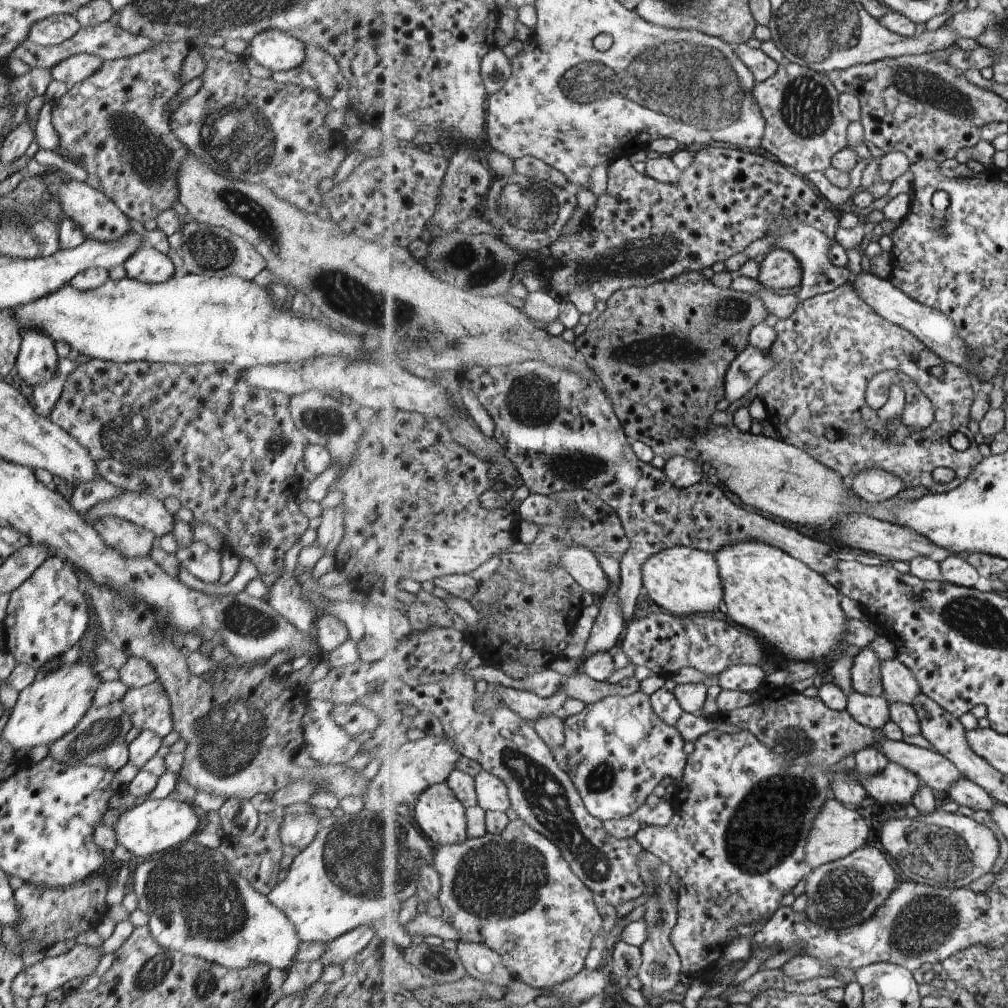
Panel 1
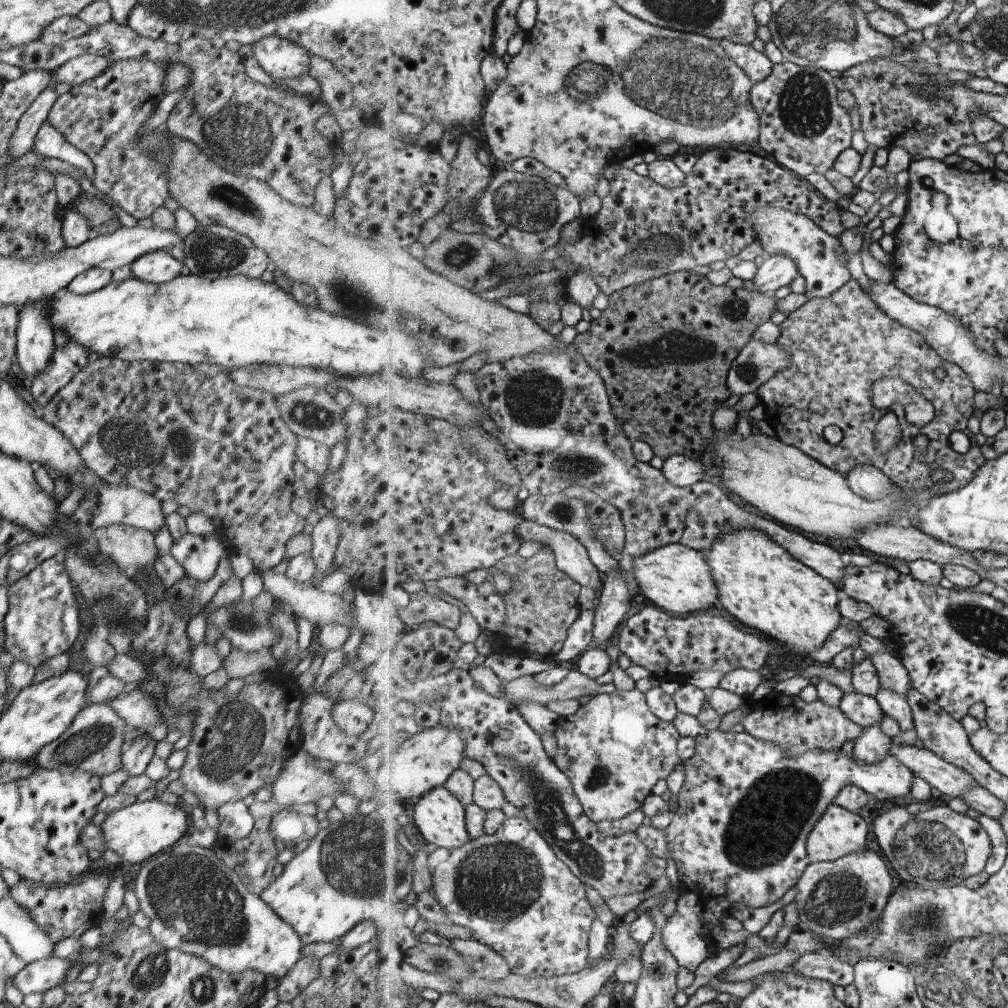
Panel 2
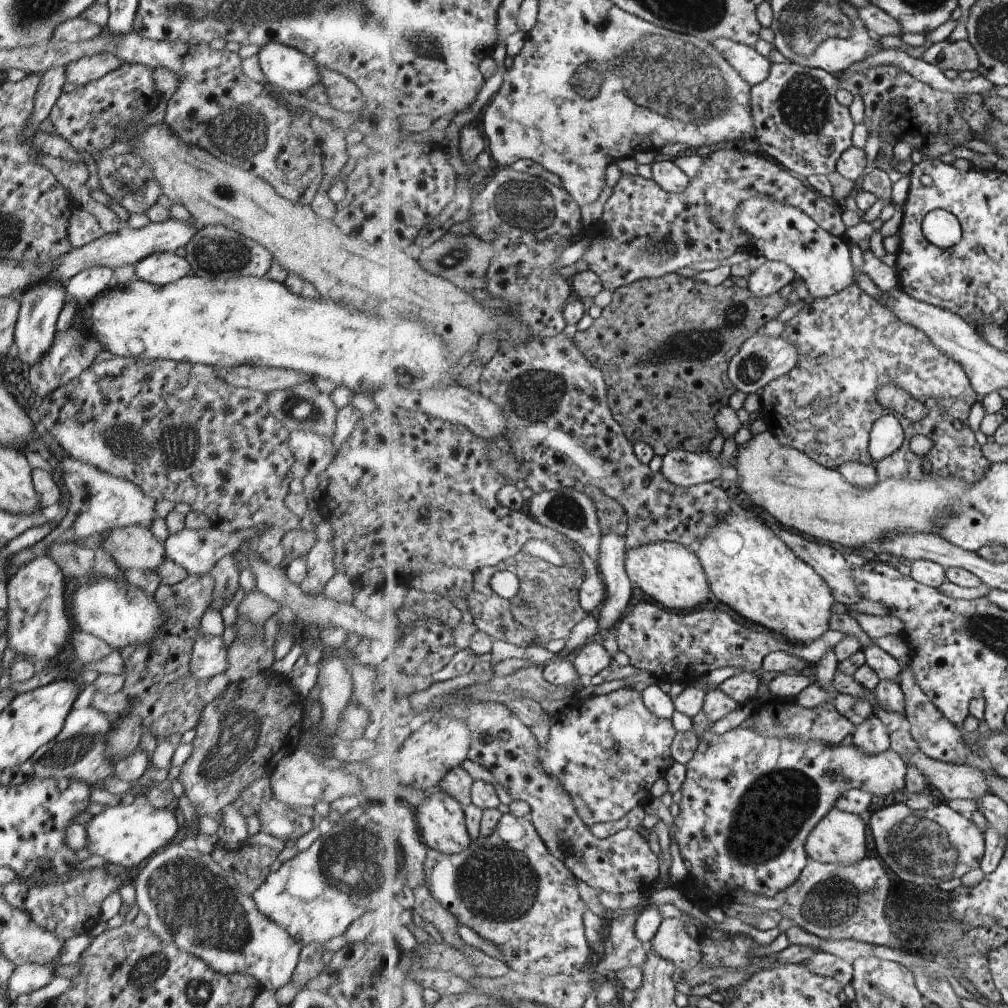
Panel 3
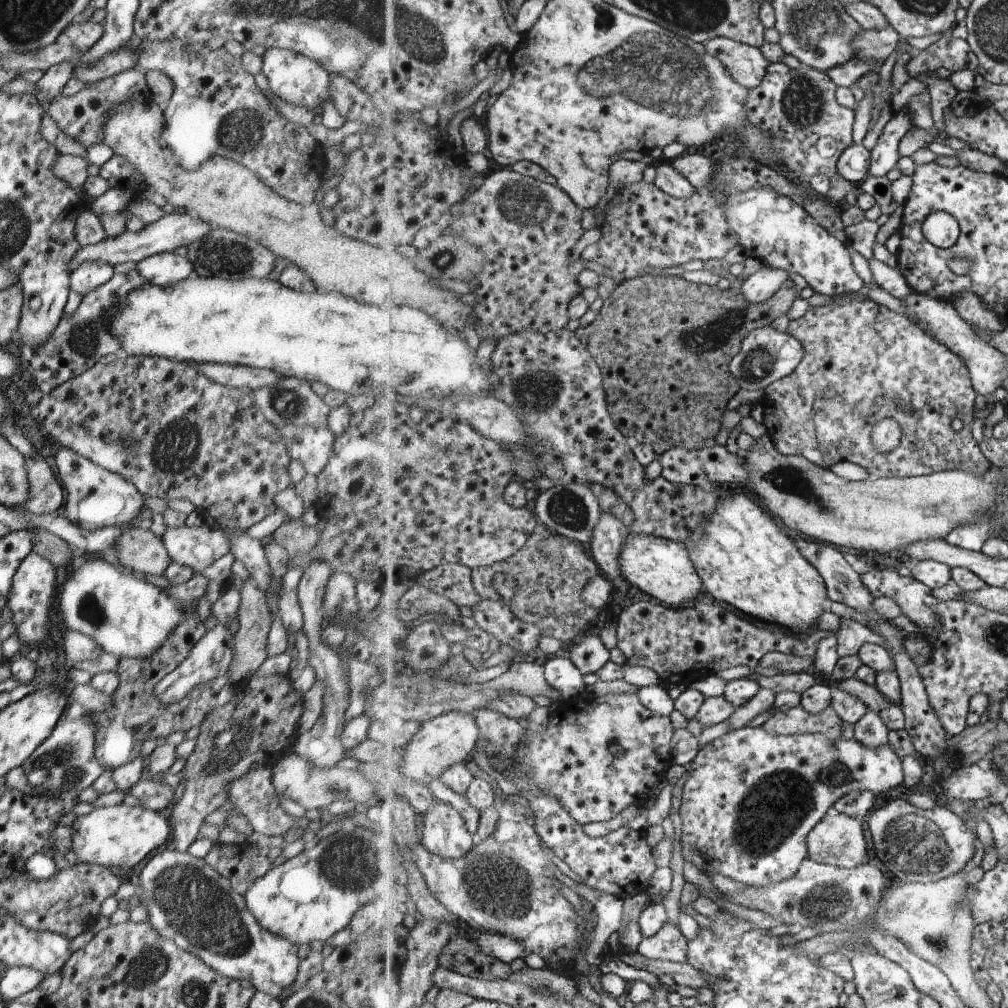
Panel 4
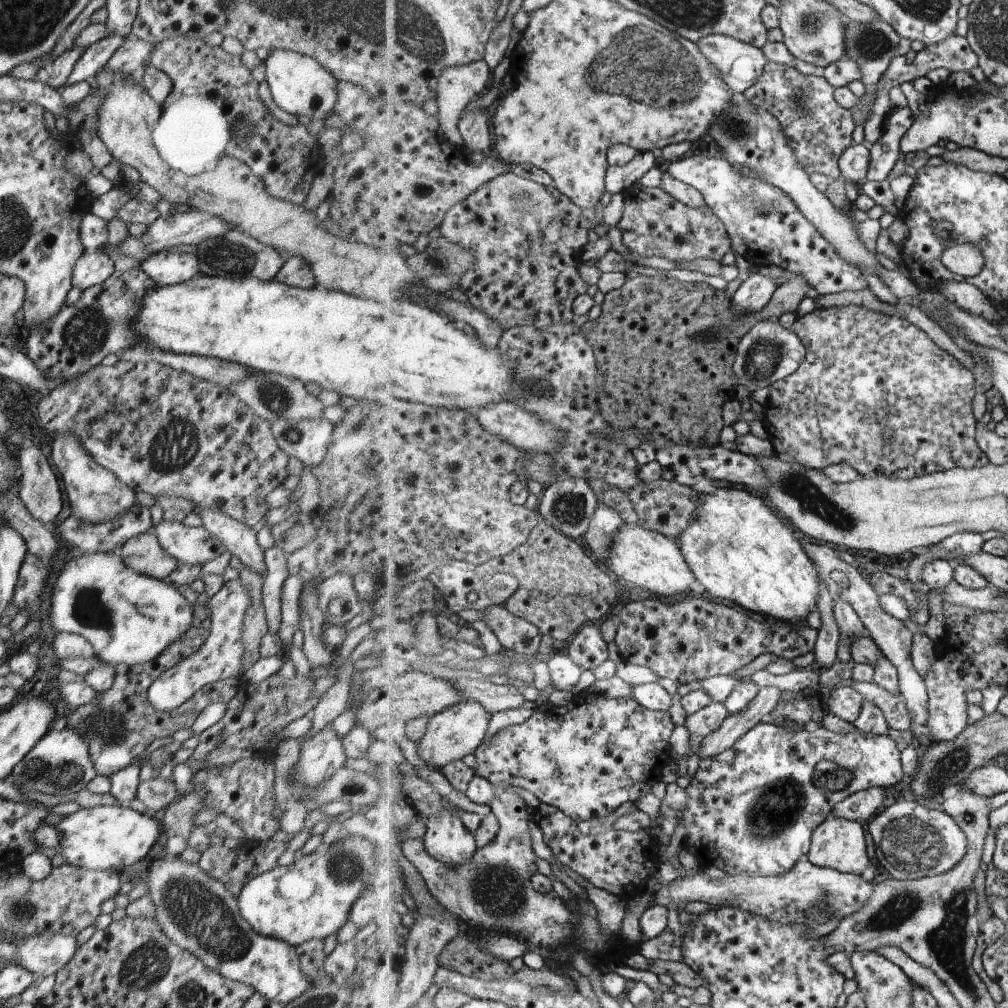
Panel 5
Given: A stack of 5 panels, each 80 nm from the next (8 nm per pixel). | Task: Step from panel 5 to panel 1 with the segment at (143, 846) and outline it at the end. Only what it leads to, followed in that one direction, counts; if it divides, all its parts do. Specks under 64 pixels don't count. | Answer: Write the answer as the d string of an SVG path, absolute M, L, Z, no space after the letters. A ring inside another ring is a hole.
M169 797L147 800L134 805L130 810L119 811L117 821L112 826L116 836L116 844L129 850L134 856L154 857L165 848L175 844L184 844L200 829L203 824L202 814L184 800L173 800Z

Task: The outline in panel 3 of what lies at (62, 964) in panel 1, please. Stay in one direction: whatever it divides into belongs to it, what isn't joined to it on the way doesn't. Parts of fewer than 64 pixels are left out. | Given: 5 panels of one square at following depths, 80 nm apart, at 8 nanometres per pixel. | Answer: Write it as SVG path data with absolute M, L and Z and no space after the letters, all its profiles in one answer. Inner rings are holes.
M25 963L17 965L8 980L9 994L19 995L33 992L47 986L53 976L53 963L40 965L37 963Z

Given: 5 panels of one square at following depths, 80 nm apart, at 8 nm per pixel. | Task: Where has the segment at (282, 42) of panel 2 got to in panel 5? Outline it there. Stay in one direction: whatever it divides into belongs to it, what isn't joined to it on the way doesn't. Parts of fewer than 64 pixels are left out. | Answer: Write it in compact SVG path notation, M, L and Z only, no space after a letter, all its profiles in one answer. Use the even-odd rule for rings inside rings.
M273 49L262 63L264 80L268 84L273 104L281 110L294 114L302 120L324 120L333 113L337 80L313 57L293 51Z

